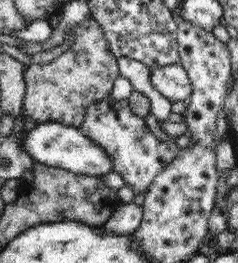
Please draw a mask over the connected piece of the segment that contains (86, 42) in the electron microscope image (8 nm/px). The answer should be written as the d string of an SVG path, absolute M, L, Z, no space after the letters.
M88 17L73 30L74 40L69 49L48 65L31 65L24 72L26 95L19 117L36 123L54 121L80 129L85 107L92 102L108 98L112 85L119 75L119 66L108 48L102 26Z

